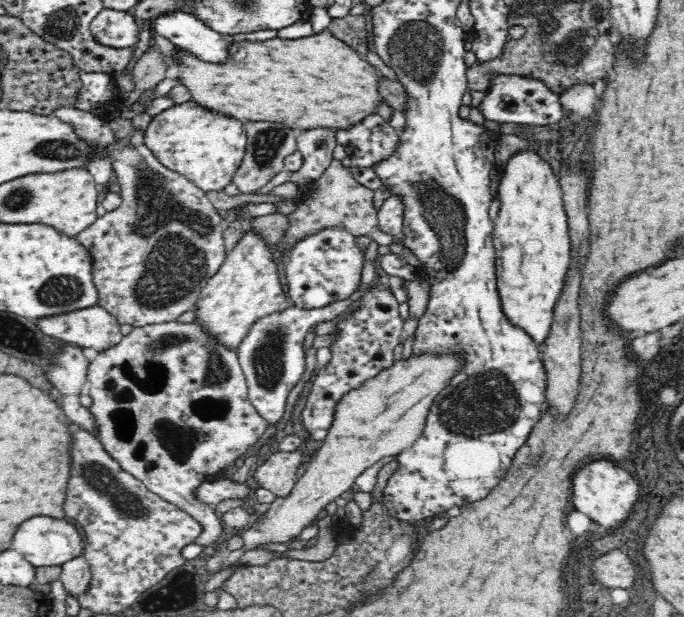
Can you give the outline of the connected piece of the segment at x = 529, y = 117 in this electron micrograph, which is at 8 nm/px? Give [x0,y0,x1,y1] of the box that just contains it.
[477,76,564,124]

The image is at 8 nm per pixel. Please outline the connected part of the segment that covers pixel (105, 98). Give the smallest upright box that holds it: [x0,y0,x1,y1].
[72,68,132,122]

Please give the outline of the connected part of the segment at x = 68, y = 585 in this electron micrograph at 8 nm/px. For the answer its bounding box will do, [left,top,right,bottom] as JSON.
[59,556,92,600]

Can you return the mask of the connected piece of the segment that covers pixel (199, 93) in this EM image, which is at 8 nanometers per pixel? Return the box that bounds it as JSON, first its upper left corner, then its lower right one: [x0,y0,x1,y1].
[176,26,388,133]

